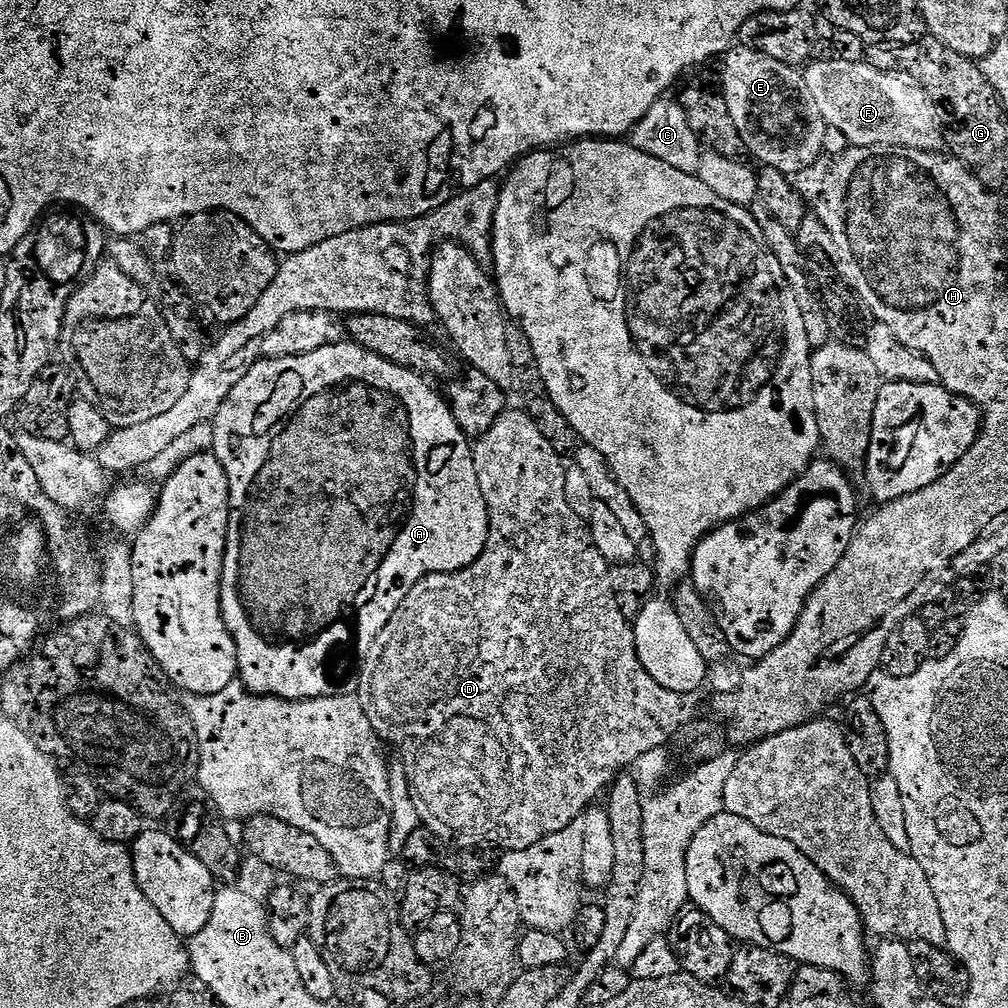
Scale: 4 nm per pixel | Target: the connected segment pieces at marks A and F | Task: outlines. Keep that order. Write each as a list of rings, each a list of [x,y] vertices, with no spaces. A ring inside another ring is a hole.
[[[341,342],[322,346],[322,350],[314,350],[310,354],[301,356],[287,356],[270,360],[267,358],[257,359],[257,364],[245,371],[244,377],[230,390],[230,394],[225,398],[223,406],[216,411],[212,428],[211,451],[218,458],[218,462],[224,468],[224,473],[228,476],[228,506],[229,513],[227,518],[227,542],[230,546],[225,546],[228,550],[228,562],[223,562],[226,570],[226,611],[223,614],[223,621],[226,622],[227,632],[234,638],[236,648],[236,667],[238,669],[239,679],[242,681],[248,691],[253,692],[255,696],[277,696],[283,700],[313,700],[323,696],[338,696],[345,691],[348,679],[355,677],[362,667],[362,658],[367,656],[368,651],[372,649],[373,642],[382,634],[382,630],[390,622],[390,618],[402,606],[406,594],[423,580],[425,576],[439,574],[441,572],[456,572],[459,568],[468,568],[484,552],[484,545],[488,543],[488,507],[484,501],[484,495],[478,482],[478,474],[474,466],[472,457],[473,445],[466,435],[459,422],[452,417],[452,409],[449,401],[443,395],[440,396],[427,384],[421,373],[412,372],[408,368],[398,366],[370,350],[351,342]],[[236,572],[242,574],[242,590],[236,590]]]
[[[813,59],[803,69],[806,83],[823,119],[842,130],[851,147],[909,148],[923,152],[938,152],[945,147],[946,120],[941,105],[915,76],[878,68],[872,62],[820,59]]]

